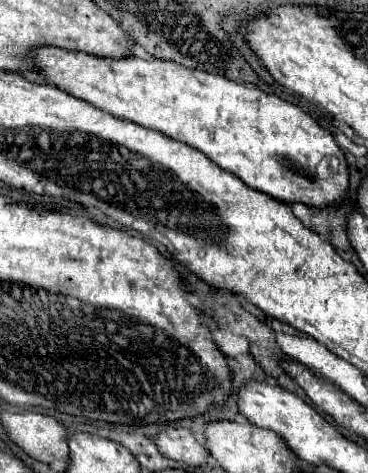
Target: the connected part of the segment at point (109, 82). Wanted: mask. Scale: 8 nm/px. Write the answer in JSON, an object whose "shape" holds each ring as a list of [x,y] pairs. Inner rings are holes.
{"shape":[[[55,47],[37,49],[33,61],[39,67],[45,83],[59,87],[71,93],[73,97],[89,101],[91,105],[105,109],[121,119],[133,121],[147,129],[161,131],[171,139],[183,141],[199,149],[221,169],[237,175],[251,189],[271,195],[277,201],[305,203],[323,209],[323,207],[339,207],[349,195],[349,167],[345,161],[345,153],[335,143],[331,131],[321,127],[309,113],[305,113],[293,103],[287,103],[285,99],[279,99],[277,95],[269,95],[259,89],[247,89],[241,83],[205,71],[187,69],[173,61],[157,61],[157,59],[145,61],[141,57],[105,59],[105,57],[89,57],[89,53],[75,53]],[[325,157],[333,157],[337,161],[337,167],[329,177],[319,177],[317,165]]]}

